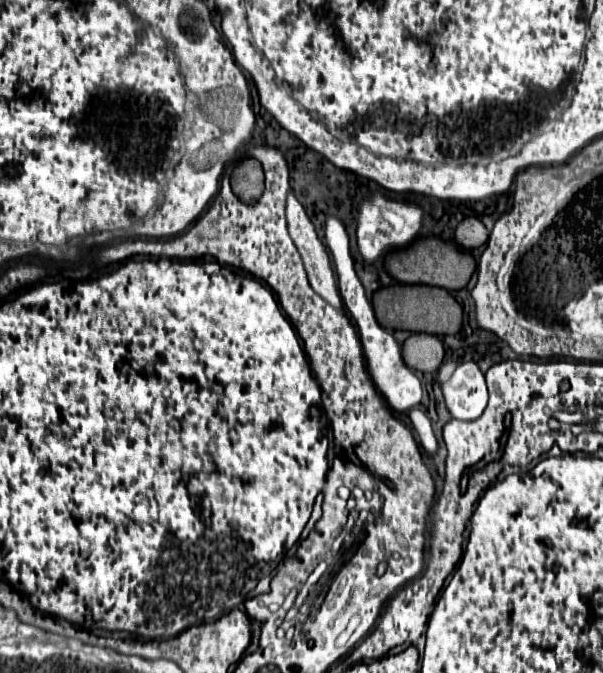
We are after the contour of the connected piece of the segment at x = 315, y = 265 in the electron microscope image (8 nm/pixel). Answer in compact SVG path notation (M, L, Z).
M292 193L288 195L286 219L288 219L290 237L292 237L294 245L298 247L298 251L300 251L300 255L302 255L302 261L304 261L304 267L306 267L306 273L308 273L310 287L312 287L326 303L330 303L334 309L338 309L340 313L346 313L346 311L344 311L344 305L342 305L342 297L340 297L340 293L338 293L338 285L336 285L336 279L334 279L334 271L332 271L332 265L330 265L330 255L328 255L324 243L318 239L316 229L314 229L310 217L306 215L304 207L300 205L300 201L298 201Z

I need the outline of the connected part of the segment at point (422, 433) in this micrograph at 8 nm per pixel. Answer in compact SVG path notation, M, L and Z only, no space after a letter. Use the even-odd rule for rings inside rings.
M412 409L410 411L410 421L412 421L412 425L414 425L416 433L418 433L420 445L426 449L426 453L436 453L438 451L438 443L436 443L430 419L420 409Z

